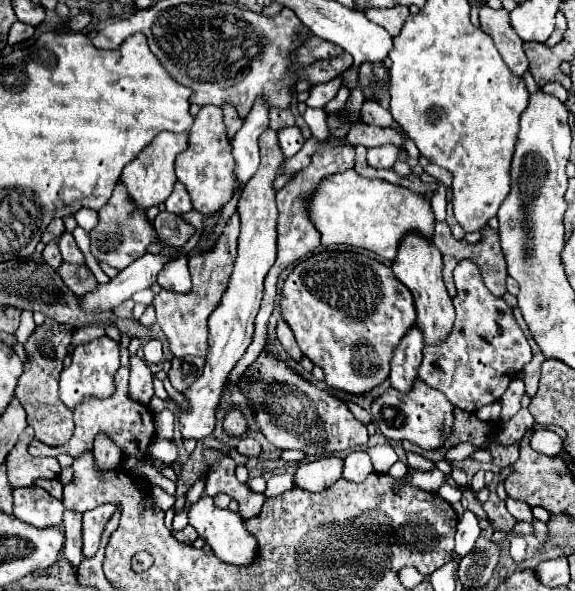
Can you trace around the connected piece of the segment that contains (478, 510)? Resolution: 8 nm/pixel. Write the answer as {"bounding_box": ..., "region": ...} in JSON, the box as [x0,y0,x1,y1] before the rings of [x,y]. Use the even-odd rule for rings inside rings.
{"bounding_box":[462,489,487,519],"region":[[[464,489],[462,496],[468,501],[468,509],[474,511],[479,518],[484,519],[487,516],[486,512],[482,508],[482,503],[479,503],[469,489]]]}

